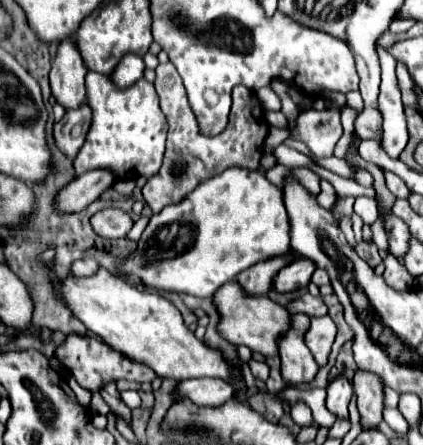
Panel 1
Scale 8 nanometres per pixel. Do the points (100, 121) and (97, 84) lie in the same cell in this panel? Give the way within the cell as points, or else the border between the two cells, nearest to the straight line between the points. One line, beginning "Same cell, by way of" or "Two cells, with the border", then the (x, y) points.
Same cell, by way of (99, 96)

